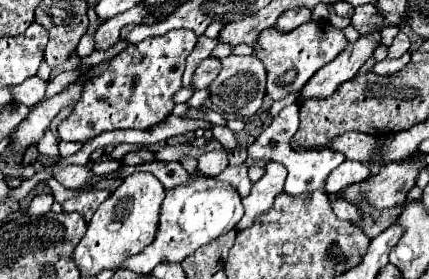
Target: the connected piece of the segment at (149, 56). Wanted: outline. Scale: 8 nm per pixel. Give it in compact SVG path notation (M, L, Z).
M170 30L164 36L146 38L124 48L110 60L104 72L86 82L72 114L58 124L58 138L64 142L78 142L108 130L148 130L160 124L174 108L172 96L182 88L184 62L196 46L196 40L198 36L190 30Z

